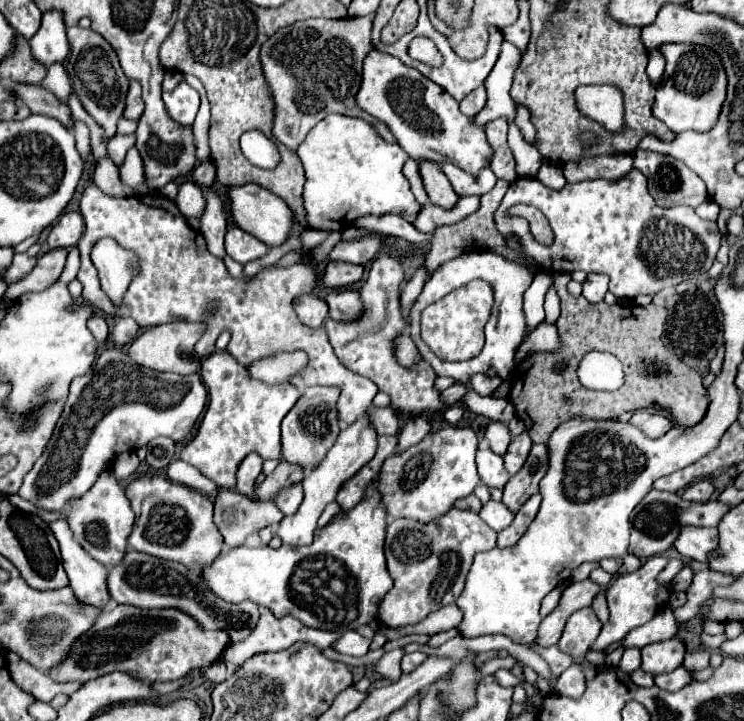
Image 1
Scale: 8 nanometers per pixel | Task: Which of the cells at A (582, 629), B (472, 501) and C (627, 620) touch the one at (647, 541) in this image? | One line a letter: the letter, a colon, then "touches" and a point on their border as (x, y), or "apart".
A: apart
B: apart
C: touches (654, 555)

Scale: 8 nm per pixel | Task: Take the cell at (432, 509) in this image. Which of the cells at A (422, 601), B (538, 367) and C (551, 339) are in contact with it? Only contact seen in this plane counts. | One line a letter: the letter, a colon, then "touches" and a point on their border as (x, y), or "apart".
A: touches (417, 520)
B: apart
C: apart

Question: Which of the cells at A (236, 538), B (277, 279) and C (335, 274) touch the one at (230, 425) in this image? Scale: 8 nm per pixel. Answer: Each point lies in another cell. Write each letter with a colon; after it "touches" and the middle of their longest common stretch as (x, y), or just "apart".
A: touches (228, 488)
B: touches (236, 359)
C: apart

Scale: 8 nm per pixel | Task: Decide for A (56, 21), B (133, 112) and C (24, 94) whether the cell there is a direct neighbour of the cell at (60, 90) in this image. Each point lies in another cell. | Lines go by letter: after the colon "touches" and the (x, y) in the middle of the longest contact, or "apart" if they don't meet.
A: touches (56, 62)
B: apart
C: touches (53, 94)

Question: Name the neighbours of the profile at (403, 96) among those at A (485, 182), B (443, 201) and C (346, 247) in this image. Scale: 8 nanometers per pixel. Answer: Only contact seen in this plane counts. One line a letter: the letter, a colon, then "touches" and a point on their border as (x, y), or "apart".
A: touches (464, 170)
B: touches (431, 160)
C: apart

